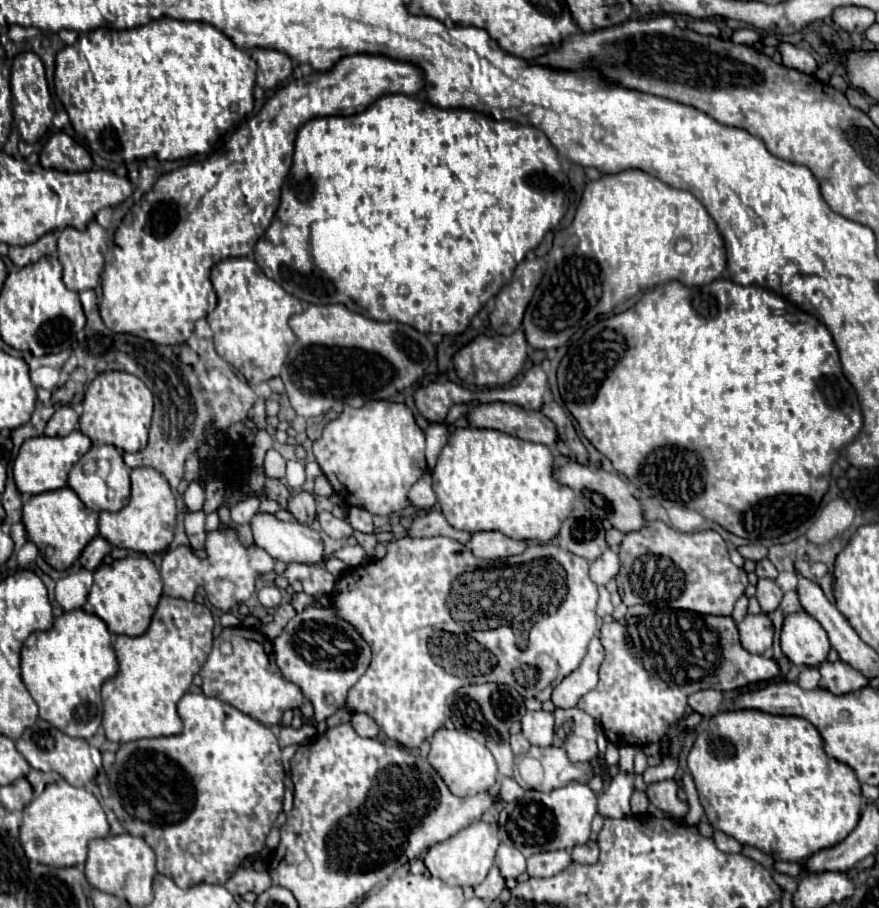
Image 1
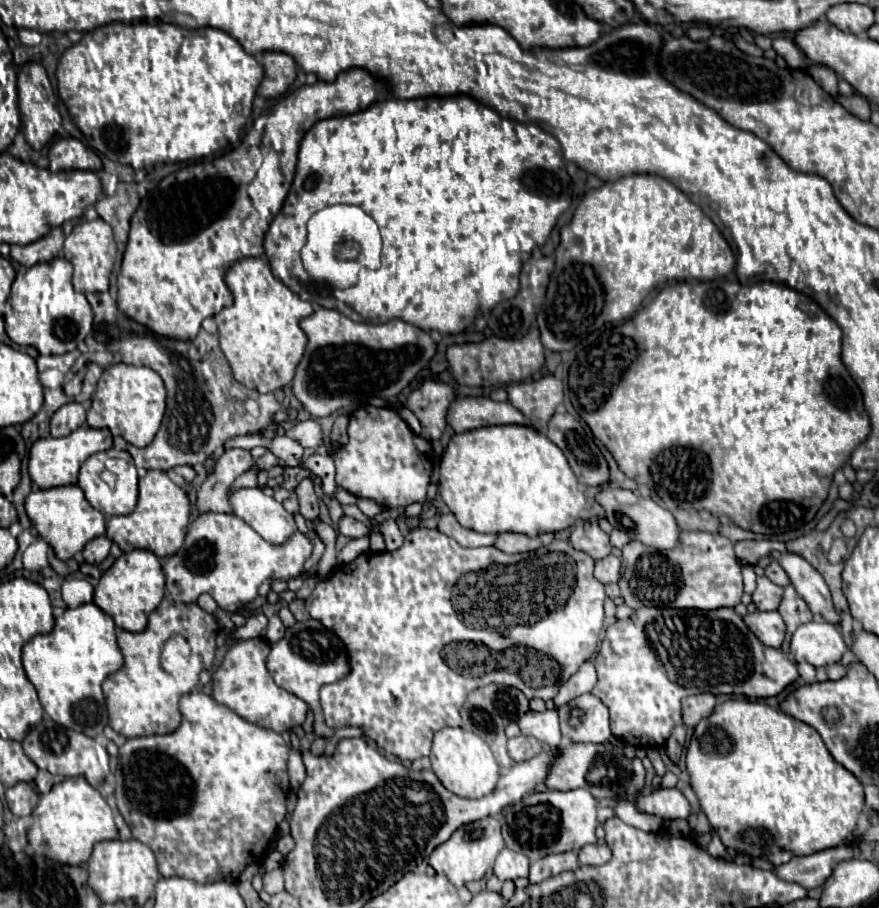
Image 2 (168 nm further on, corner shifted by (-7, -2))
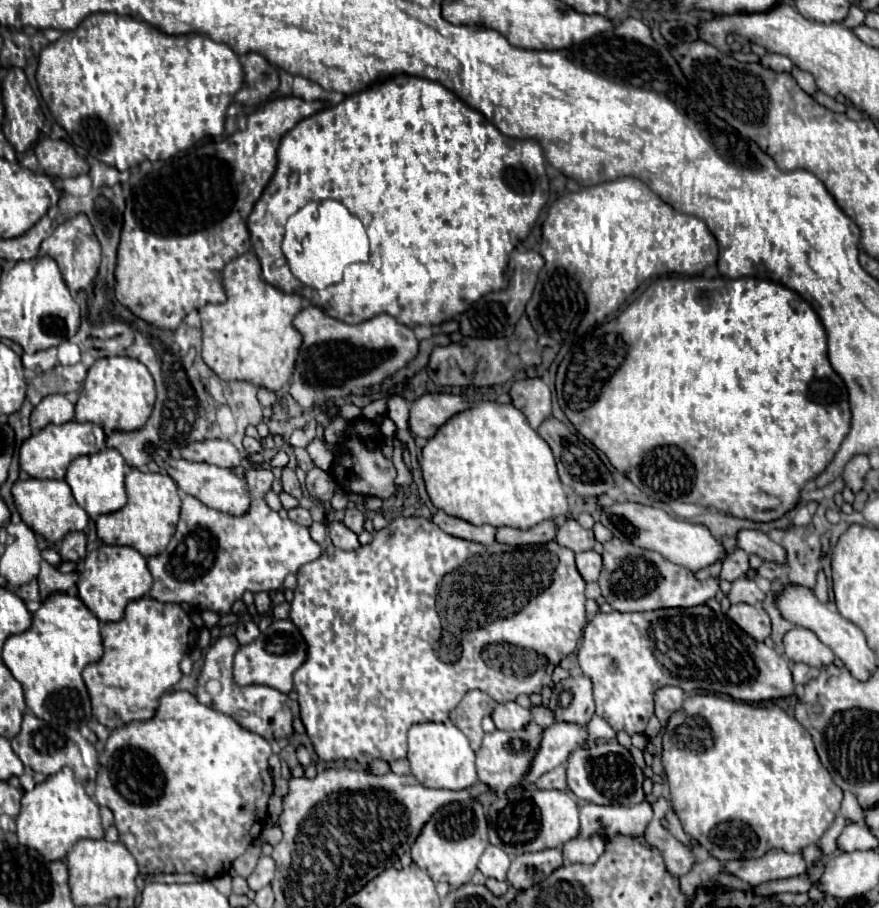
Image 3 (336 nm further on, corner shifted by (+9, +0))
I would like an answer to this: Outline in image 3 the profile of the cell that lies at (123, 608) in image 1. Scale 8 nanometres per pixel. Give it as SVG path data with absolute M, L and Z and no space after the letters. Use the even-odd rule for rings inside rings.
M102 544L98 550L88 552L84 560L84 570L78 580L78 596L88 606L96 618L106 622L118 622L124 616L124 608L128 602L142 598L152 588L152 576L146 566L146 558L128 546L106 546Z

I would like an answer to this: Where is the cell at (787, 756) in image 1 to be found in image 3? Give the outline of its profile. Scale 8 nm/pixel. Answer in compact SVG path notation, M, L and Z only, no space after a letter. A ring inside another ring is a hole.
M714 694L686 698L684 708L680 712L674 712L666 724L662 762L664 762L664 770L668 776L668 786L670 786L670 794L672 794L672 810L678 814L686 834L690 838L698 840L702 846L708 848L710 854L716 854L724 862L738 860L738 858L760 858L770 848L782 848L784 852L800 852L808 844L818 842L824 836L824 832L832 826L836 814L840 812L842 790L834 784L830 772L820 764L820 758L814 750L812 736L796 718L790 718L782 708L778 708L772 702L748 704L748 702L740 702L740 700L732 700L732 698L720 698Z

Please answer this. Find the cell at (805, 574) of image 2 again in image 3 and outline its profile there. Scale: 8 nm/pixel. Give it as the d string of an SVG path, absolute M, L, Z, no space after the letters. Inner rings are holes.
M742 530L738 532L738 548L746 550L748 554L756 554L762 560L776 562L776 564L786 564L786 552L780 544L772 542L768 534L756 532L756 530Z

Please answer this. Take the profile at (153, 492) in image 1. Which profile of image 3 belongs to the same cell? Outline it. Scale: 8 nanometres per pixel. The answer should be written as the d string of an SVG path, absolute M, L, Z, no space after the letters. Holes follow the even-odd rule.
M132 468L126 474L126 492L128 492L128 502L124 508L96 518L98 538L104 544L130 546L146 558L164 552L164 548L172 538L172 532L176 530L178 514L180 514L180 492L176 482L168 474L140 472Z

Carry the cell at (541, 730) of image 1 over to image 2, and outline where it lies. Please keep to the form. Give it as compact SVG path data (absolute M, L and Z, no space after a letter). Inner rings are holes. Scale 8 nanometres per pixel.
M556 710L544 712L528 712L524 718L518 720L522 734L538 738L546 748L560 746L560 724Z

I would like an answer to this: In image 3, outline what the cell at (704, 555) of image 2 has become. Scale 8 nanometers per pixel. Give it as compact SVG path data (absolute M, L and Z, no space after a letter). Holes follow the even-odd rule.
M616 538L604 544L602 560L604 560L604 568L598 578L598 584L602 588L602 596L606 598L606 602L618 612L690 608L690 606L706 604L720 590L718 578L708 578L706 582L700 582L696 574L668 562L658 552L644 550L640 546L626 544Z

